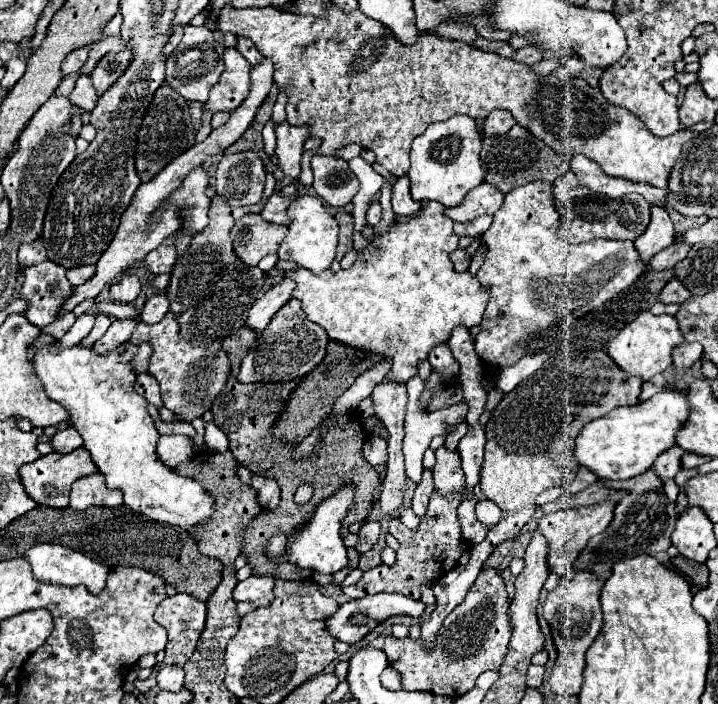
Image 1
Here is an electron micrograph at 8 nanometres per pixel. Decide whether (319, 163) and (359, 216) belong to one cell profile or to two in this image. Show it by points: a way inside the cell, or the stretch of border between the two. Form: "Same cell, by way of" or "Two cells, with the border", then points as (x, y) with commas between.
Two cells, with the border (348, 161), (348, 164), (350, 165), (352, 172), (354, 172), (354, 174), (358, 177), (359, 182), (359, 190), (358, 193), (354, 196), (352, 203)

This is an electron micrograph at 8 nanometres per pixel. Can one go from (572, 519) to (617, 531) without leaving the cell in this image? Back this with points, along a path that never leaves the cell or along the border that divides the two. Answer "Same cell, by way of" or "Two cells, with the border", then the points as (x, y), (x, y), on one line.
Two cells, with the border (572, 571), (572, 566), (574, 566), (578, 554), (585, 548), (588, 540), (604, 532), (610, 525), (617, 503)

